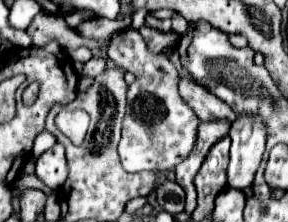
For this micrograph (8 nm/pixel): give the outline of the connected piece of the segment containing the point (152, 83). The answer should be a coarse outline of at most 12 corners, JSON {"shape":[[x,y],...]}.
{"shape":[[132,26],[108,58],[136,76],[118,154],[124,170],[170,170],[200,120],[178,70]]}

